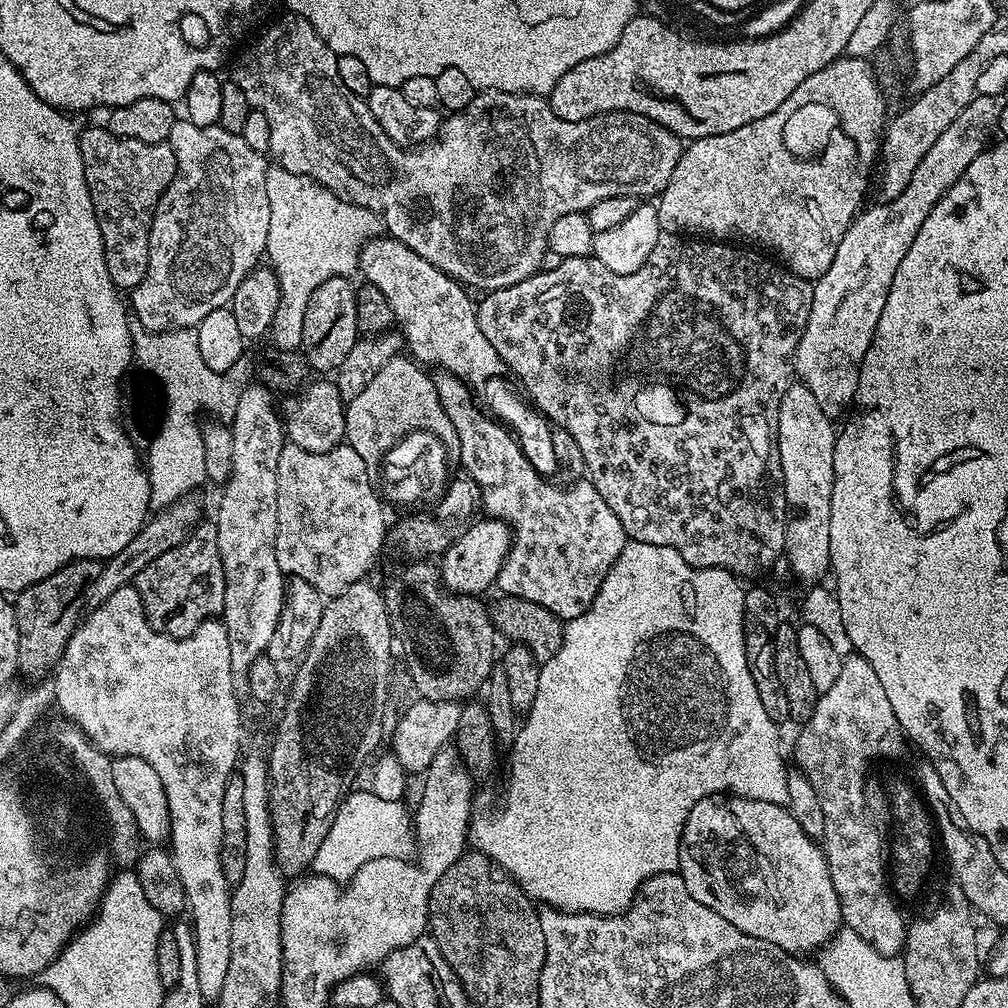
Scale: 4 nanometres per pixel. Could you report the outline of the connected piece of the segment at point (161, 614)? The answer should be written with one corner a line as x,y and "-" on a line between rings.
200,522
184,541
174,546
174,550
158,554
154,562
146,565
136,576
134,587
140,594
144,613
152,629
181,640
194,634
204,620
219,617
223,613
228,575
222,566
215,523

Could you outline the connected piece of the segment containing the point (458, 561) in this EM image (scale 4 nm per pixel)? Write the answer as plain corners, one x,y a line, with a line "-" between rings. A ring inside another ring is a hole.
483,518
469,523
462,538
454,540
438,560
440,579
447,591
453,594
484,594
495,585
496,576
502,570
505,558
514,539
511,527
503,520

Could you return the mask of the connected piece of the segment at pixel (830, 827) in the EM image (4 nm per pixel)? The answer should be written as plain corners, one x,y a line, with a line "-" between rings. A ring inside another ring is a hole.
859,654
844,656
842,674
838,674
834,686
830,690
819,693
814,714
803,721
800,737
796,740
796,764
799,771
810,778
810,785
818,794
825,814
825,835
822,839
824,855
828,857
828,867
832,869
832,881
840,899
840,914
843,923
853,928
860,937
874,950
884,956
900,956
905,946
904,940
908,937
908,924
902,913
896,909
897,901
890,891
890,884
884,881
886,876
886,860
880,855
885,855
886,848
876,844
880,836
868,817
868,796
864,793
864,779
868,776
868,767
872,760
884,760
887,756
896,756
904,748
906,737
900,727
898,718
894,714
894,706
890,706
890,698
886,698
886,690
882,682
878,682
878,674
874,674
874,666
865,656

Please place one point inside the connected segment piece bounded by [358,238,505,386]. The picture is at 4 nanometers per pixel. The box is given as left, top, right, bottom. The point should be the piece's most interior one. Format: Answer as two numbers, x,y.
440,323

